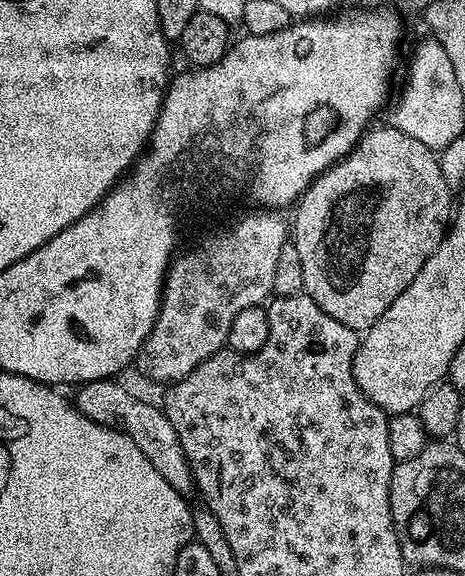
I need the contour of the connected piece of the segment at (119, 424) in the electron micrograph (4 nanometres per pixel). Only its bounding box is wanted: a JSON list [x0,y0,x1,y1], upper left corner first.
[74,378,194,496]

